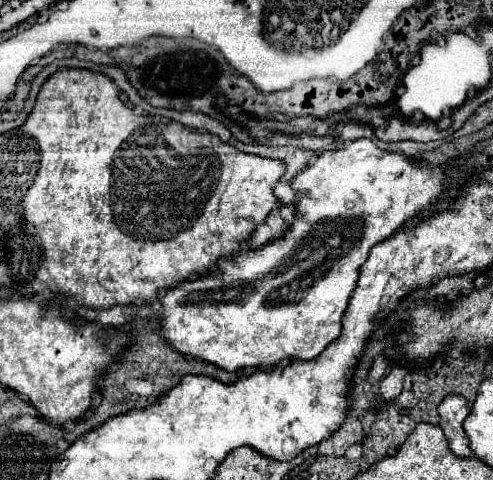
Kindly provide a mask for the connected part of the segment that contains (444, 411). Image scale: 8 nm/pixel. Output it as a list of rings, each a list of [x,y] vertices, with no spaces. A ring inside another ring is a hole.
[[[449,394],[449,396],[443,398],[443,402],[437,406],[437,410],[439,410],[439,416],[441,416],[439,426],[443,428],[451,450],[457,456],[473,456],[471,446],[469,446],[469,438],[465,436],[463,426],[461,426],[463,420],[467,418],[467,414],[469,414],[467,400],[459,394]]]

